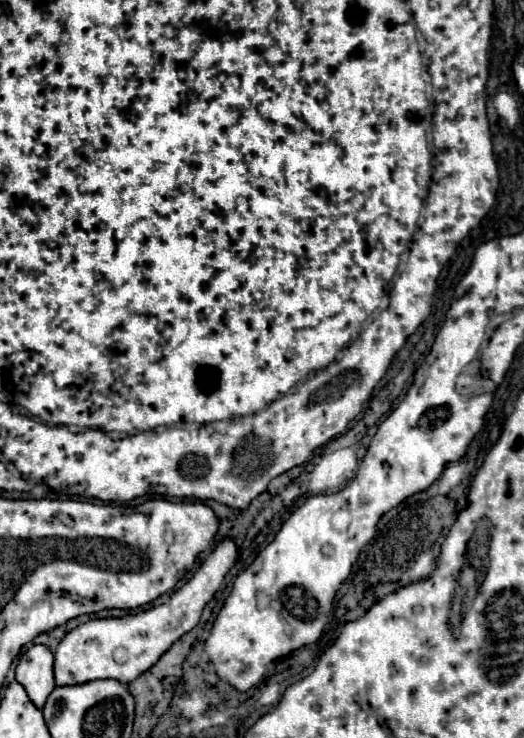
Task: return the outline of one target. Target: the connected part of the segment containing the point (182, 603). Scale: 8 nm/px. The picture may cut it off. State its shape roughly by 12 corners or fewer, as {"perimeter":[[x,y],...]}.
{"perimeter":[[224,537],[170,603],[90,619],[54,653],[56,685],[134,681],[196,627],[238,553]]}

